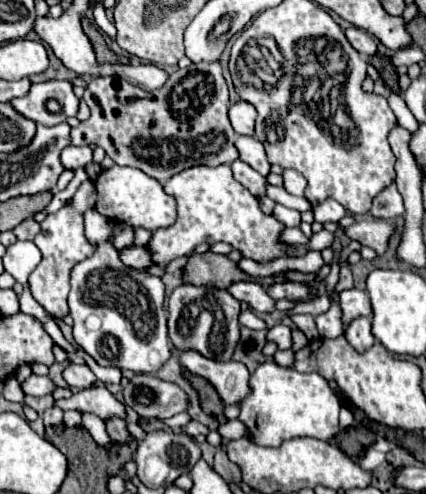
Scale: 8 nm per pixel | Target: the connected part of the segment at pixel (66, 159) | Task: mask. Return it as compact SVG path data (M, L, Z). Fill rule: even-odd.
M67 146L63 152L61 152L61 162L65 168L83 168L87 166L89 162L93 160L93 150L89 146L81 146L81 148L73 148L73 146Z

